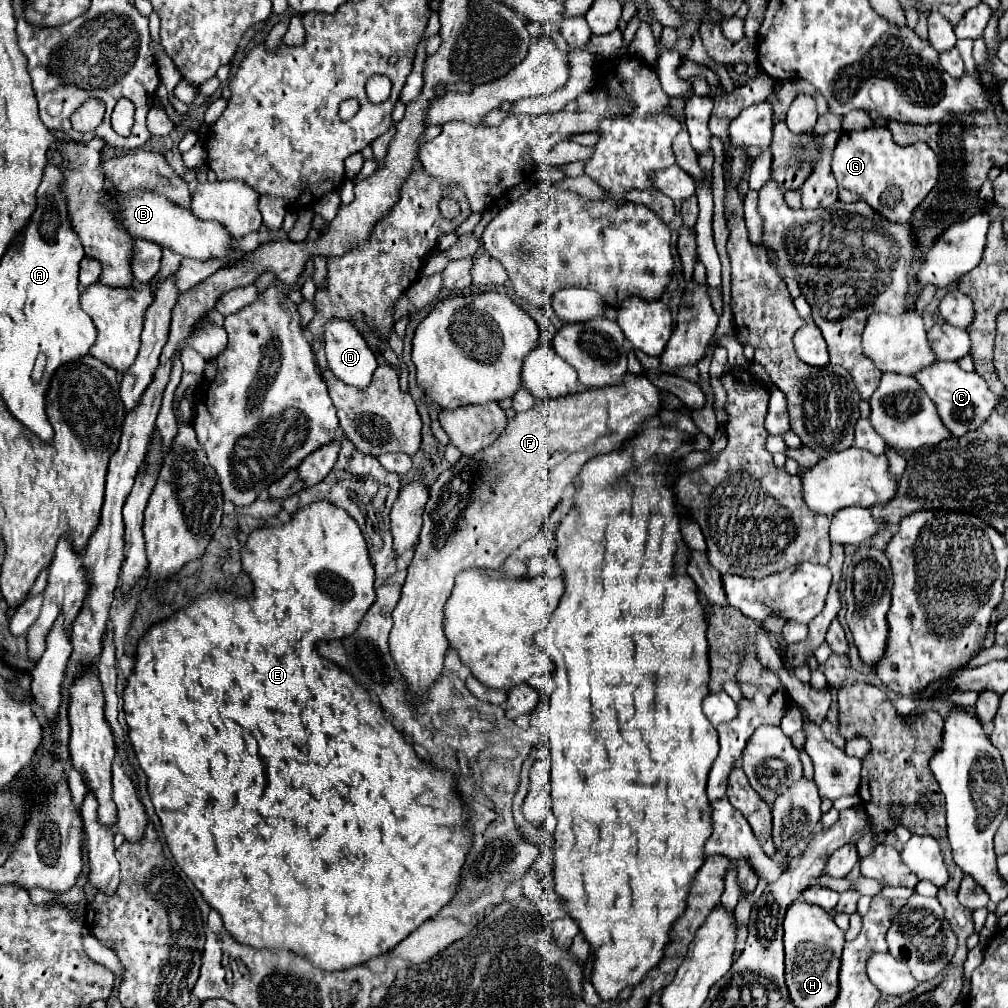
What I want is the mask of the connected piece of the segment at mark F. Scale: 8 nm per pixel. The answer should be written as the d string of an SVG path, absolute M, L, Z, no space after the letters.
M627 374L619 386L585 390L575 396L547 400L535 404L527 412L515 414L489 448L471 456L461 456L457 464L437 478L437 482L429 488L429 502L423 512L423 530L403 584L403 594L393 610L393 630L389 636L391 656L413 692L427 690L443 670L443 656L449 648L443 634L443 608L451 596L455 576L465 568L499 570L513 550L541 530L543 520L561 500L565 486L575 482L583 464L593 456L619 448L631 432L639 430L645 420L657 416L659 410L661 394L647 376Z

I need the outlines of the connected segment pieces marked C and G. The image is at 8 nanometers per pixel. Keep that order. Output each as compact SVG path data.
M937 362L931 368L925 368L919 376L915 376L927 396L937 404L939 416L943 424L951 430L953 436L963 436L967 432L979 430L991 412L999 406L999 396L991 392L987 382L977 372L965 372L957 362Z
M865 128L859 132L843 132L837 148L833 152L833 174L839 184L839 200L841 202L855 202L863 200L871 208L875 208L879 214L887 216L887 220L897 220L897 222L907 222L915 208L925 200L925 196L935 188L939 180L939 158L927 144L913 144L907 148L899 148L891 132L887 128Z

